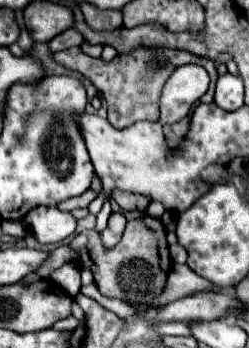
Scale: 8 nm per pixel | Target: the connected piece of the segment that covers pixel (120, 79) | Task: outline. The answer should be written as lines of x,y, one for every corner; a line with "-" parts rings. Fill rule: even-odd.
71,47
71,49
55,53
53,59
55,59
55,63
61,63
63,67
85,75
103,93
103,97
107,101
107,109
109,109
109,123
115,129
129,127
137,121
159,121
161,87
167,81
167,77
173,73
173,69
183,63
203,65
211,77
209,91
197,103
213,101
213,89
215,89
215,81
217,81
215,63
211,59
197,57
193,53
179,51
179,49
163,49
163,47
161,49
137,49
131,55
117,55
111,63
103,63
101,59
93,59
93,57
85,55
79,47

